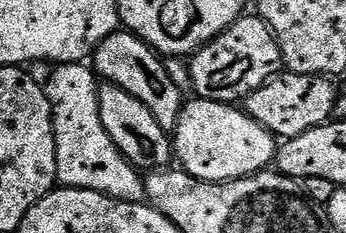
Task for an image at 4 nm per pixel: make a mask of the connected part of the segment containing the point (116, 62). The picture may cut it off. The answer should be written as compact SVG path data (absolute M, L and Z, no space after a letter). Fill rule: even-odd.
M116 30L110 32L95 48L94 60L93 71L100 81L116 84L121 90L133 94L133 98L137 98L137 102L144 104L149 114L157 118L161 130L174 133L185 103L185 95L183 96L178 82L171 77L170 70L163 65L166 63L154 48L133 32Z

